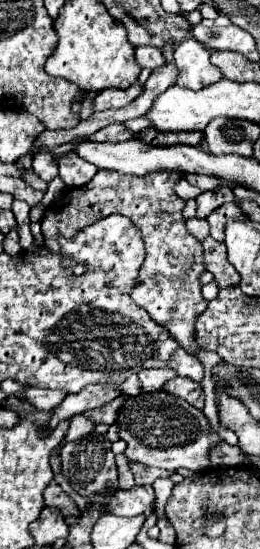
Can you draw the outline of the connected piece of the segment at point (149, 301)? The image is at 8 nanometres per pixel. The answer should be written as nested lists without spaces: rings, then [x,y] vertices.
[[[101,169],[89,183],[71,189],[67,193],[67,201],[53,203],[45,209],[41,231],[45,237],[45,247],[51,253],[59,253],[59,237],[73,239],[81,229],[111,213],[129,217],[141,231],[141,239],[145,243],[145,263],[139,269],[139,277],[135,279],[129,297],[137,301],[137,305],[145,307],[155,323],[169,329],[175,341],[189,355],[199,357],[203,347],[197,341],[195,321],[207,307],[207,301],[201,295],[201,285],[197,279],[205,271],[205,265],[201,241],[187,231],[181,215],[185,201],[175,193],[175,185],[181,181],[181,177],[183,175],[179,171],[157,171],[143,177],[133,177]]]

